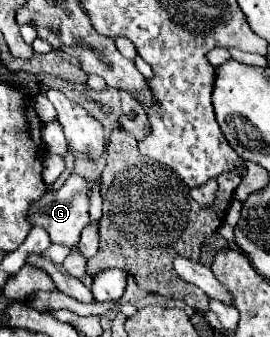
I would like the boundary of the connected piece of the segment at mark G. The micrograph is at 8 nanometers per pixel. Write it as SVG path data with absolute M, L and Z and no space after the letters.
M75 172L67 178L67 182L55 190L43 194L41 200L33 202L29 206L29 222L31 226L41 226L49 232L49 238L53 244L61 244L67 248L75 248L77 240L81 238L81 232L85 226L89 226L89 196L87 196L87 180L77 176Z

